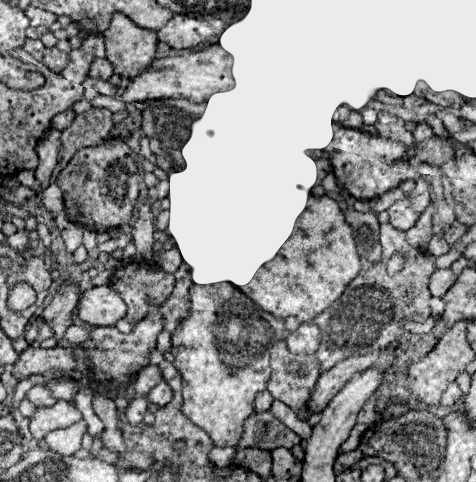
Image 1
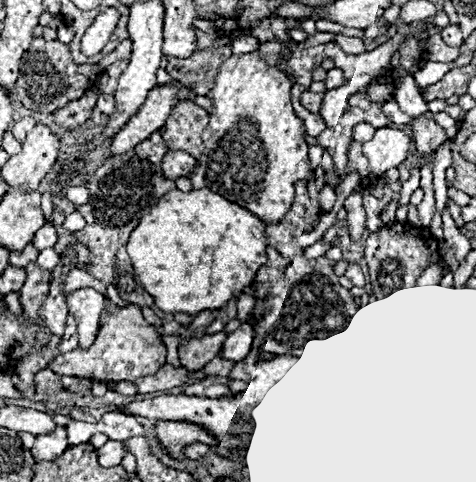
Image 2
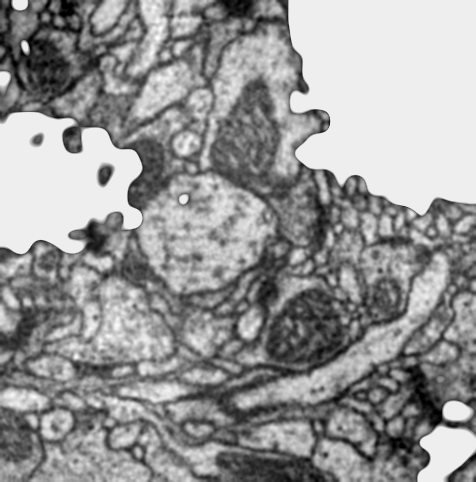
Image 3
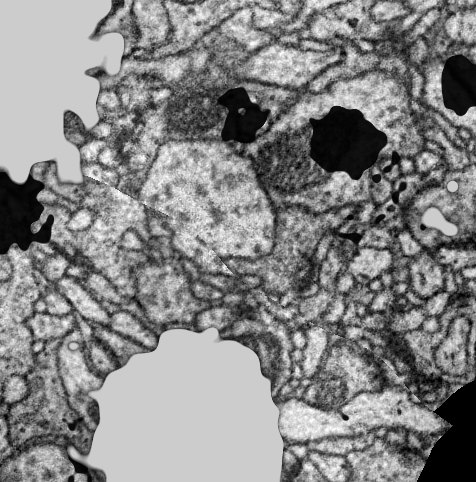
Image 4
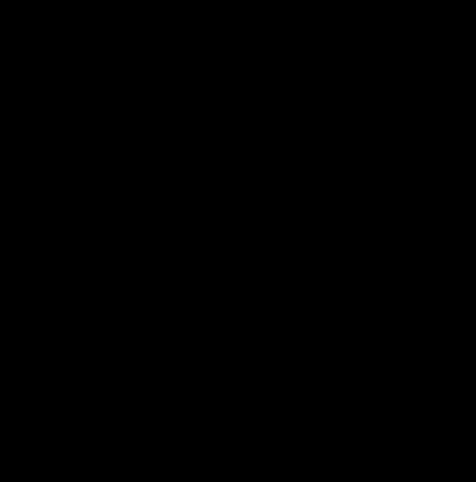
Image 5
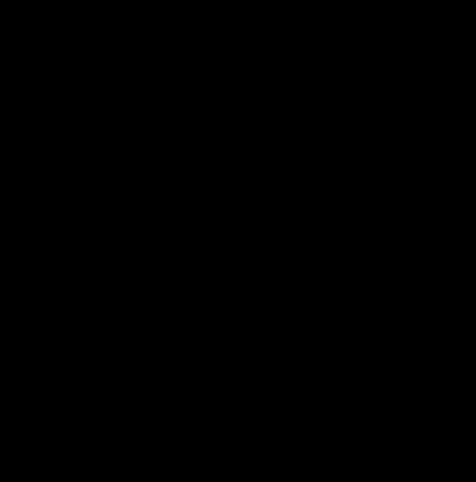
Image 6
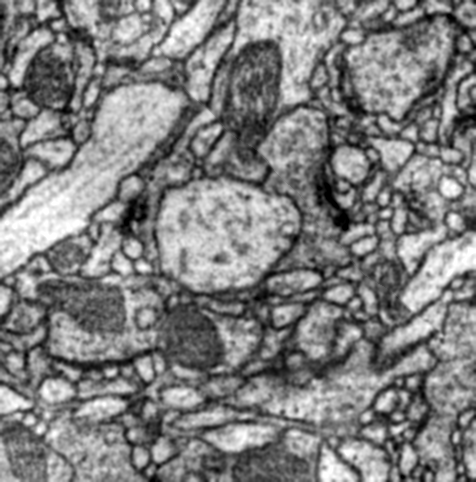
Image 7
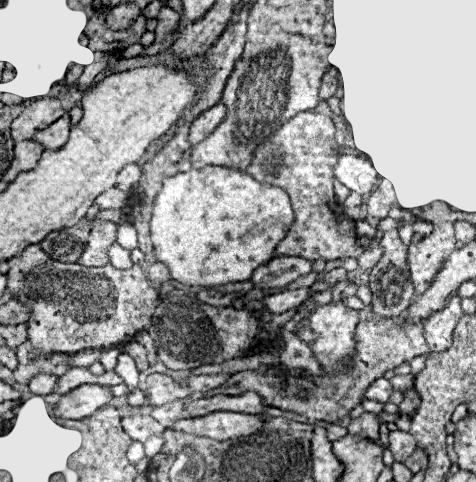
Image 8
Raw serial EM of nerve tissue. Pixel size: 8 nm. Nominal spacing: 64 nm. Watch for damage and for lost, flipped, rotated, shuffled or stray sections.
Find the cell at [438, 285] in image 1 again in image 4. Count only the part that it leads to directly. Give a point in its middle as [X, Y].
[109, 100]

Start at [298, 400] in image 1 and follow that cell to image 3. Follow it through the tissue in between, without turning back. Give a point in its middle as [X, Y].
[200, 103]

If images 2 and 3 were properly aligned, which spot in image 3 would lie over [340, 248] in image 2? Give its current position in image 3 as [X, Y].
[334, 264]

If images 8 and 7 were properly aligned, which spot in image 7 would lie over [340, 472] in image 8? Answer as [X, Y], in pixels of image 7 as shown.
[348, 481]

